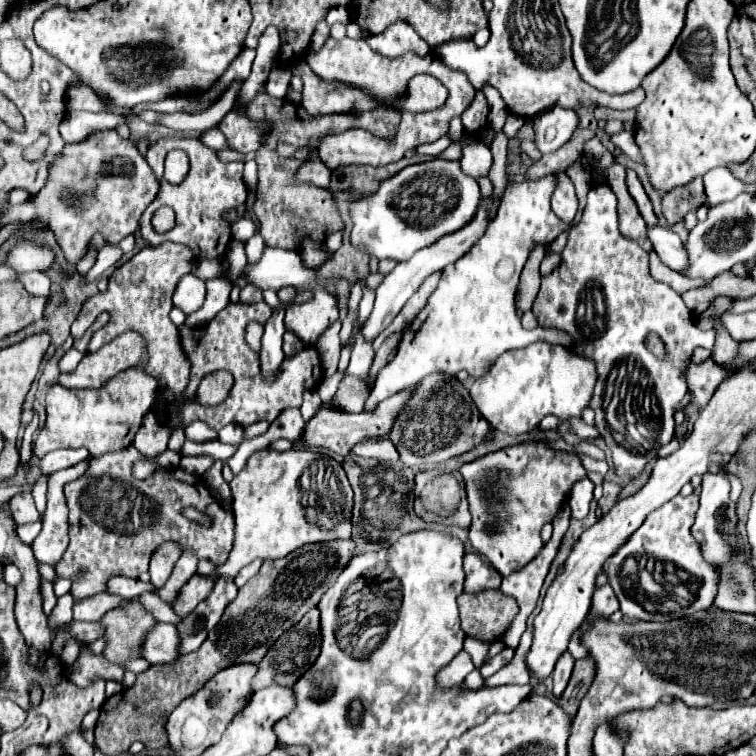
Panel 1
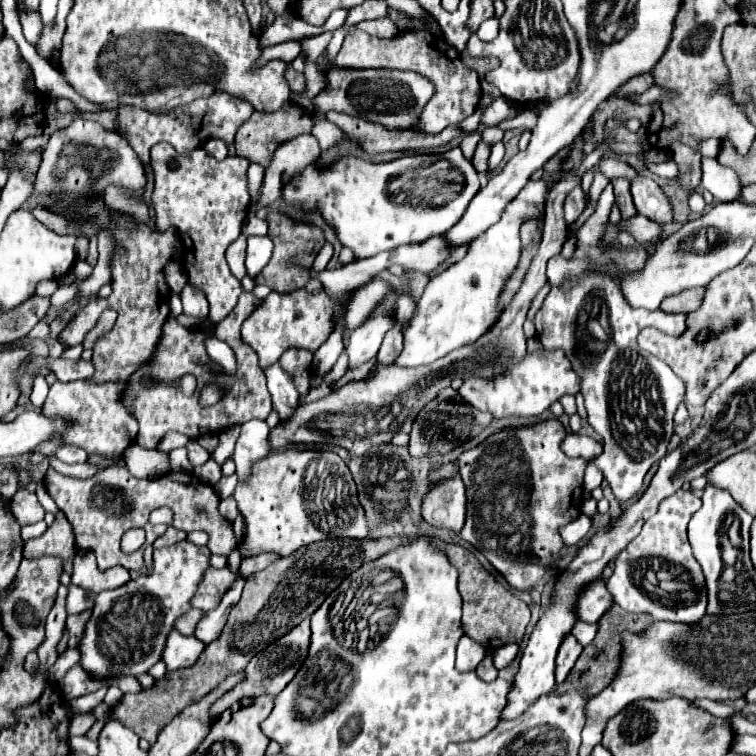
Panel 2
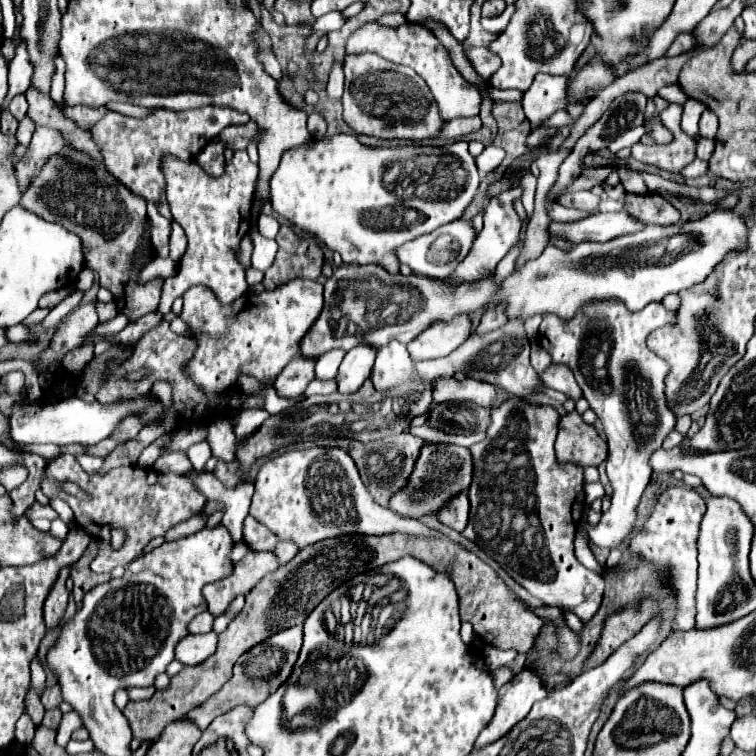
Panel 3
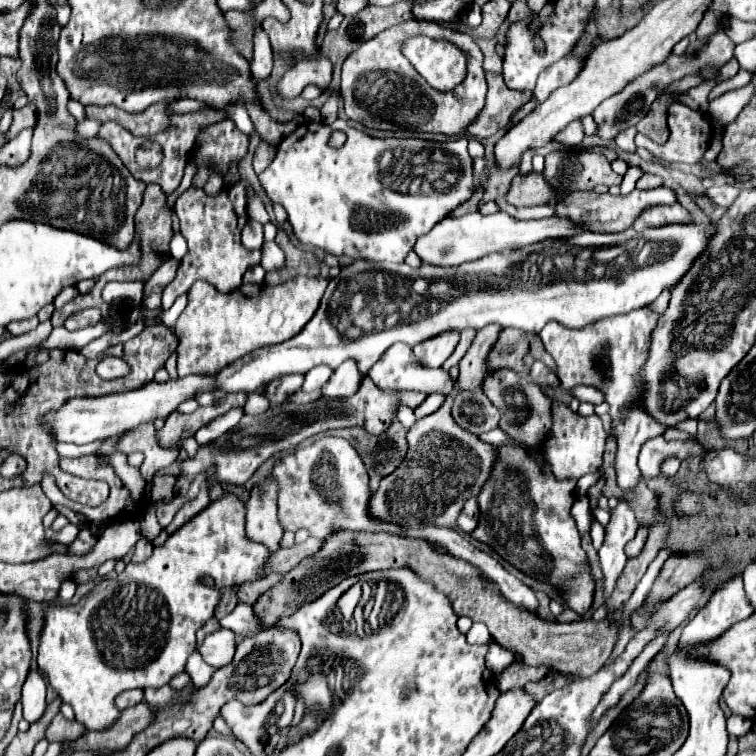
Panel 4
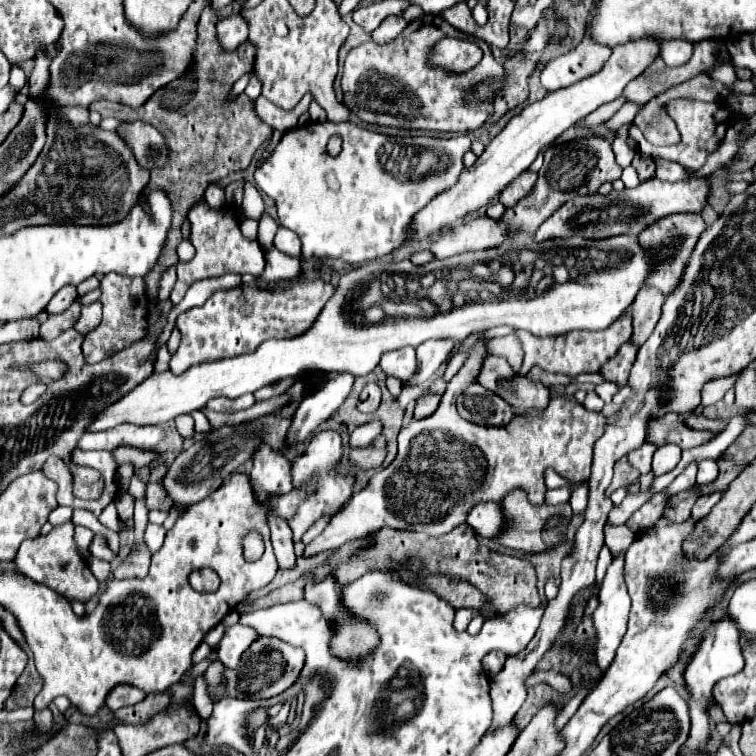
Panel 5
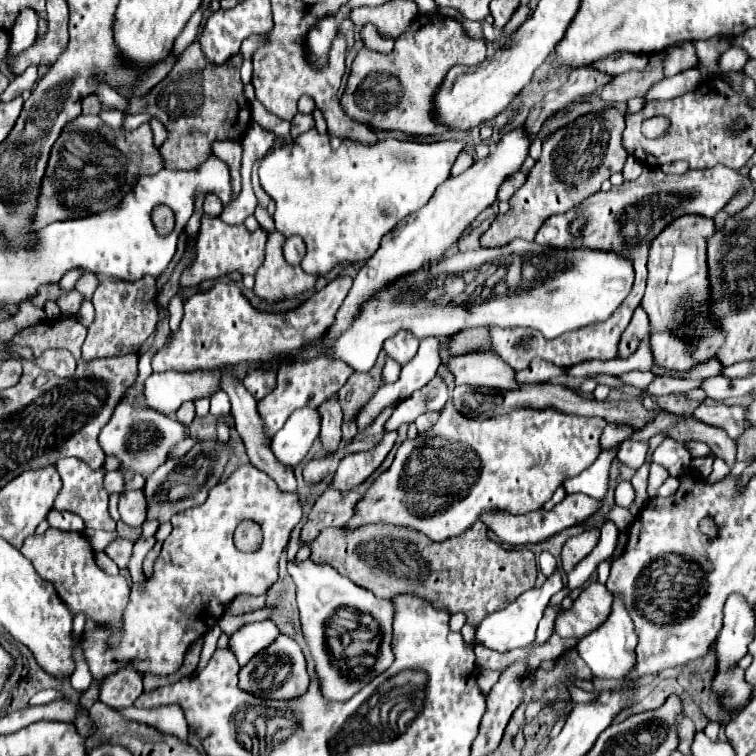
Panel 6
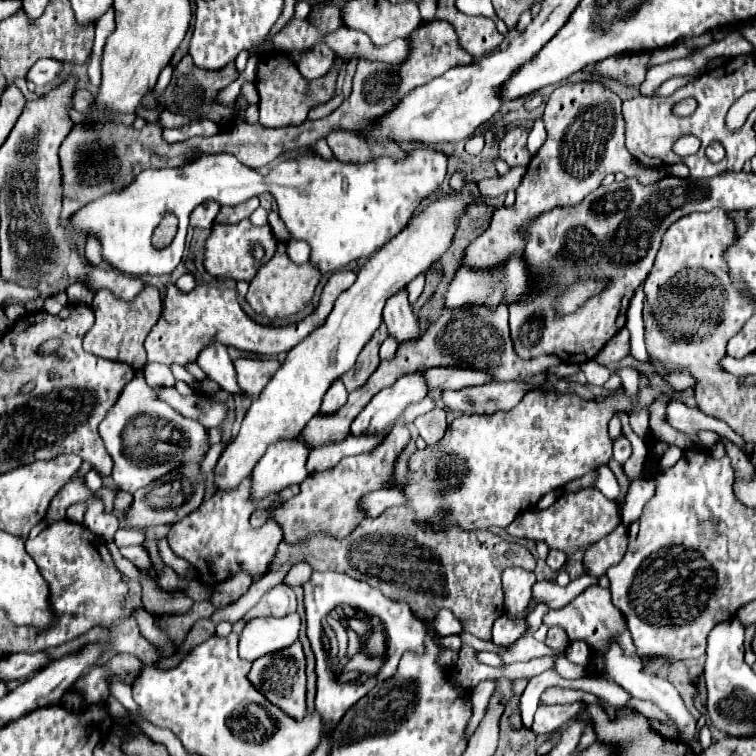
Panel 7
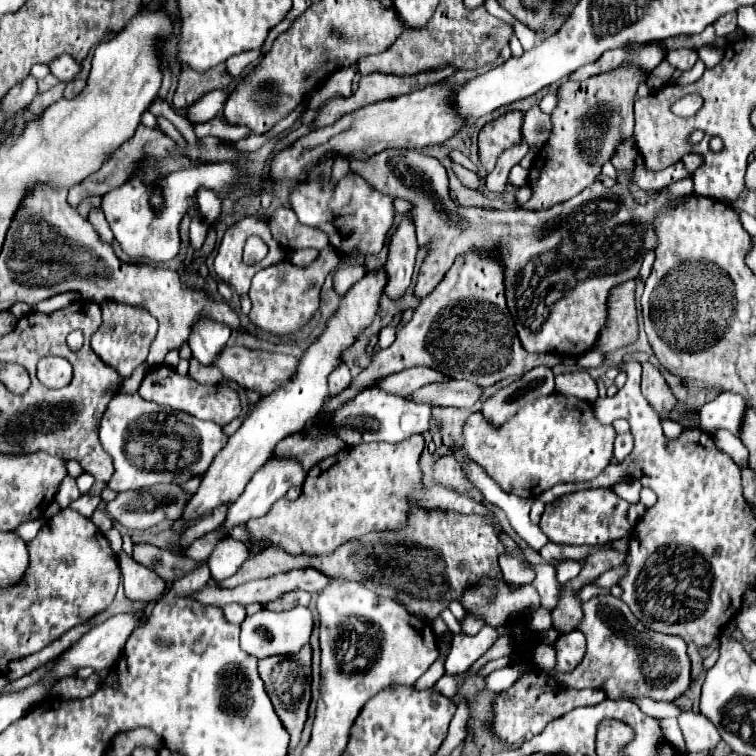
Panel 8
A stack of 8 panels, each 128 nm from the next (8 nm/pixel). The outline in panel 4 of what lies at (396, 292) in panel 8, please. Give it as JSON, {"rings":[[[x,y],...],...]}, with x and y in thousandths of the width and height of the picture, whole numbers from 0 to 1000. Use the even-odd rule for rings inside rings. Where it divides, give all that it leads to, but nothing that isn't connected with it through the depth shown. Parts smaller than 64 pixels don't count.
{"rings":[[[521,455],[521,458],[516,458],[505,468],[505,474],[487,489],[487,500],[503,516],[550,516],[550,519],[561,519],[561,521],[579,519],[587,526],[593,521],[598,521],[598,516],[603,513],[603,505],[595,500],[595,495],[590,489],[585,489],[585,487],[579,487],[579,489],[561,489],[561,484],[556,484],[556,479],[545,468],[542,458],[537,458],[537,455]]]}

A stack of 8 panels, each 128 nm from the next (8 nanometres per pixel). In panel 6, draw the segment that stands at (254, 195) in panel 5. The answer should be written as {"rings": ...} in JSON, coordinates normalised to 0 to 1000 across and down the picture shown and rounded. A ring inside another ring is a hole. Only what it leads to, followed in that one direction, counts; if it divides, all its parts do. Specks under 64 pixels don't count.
{"rings":[[[339,272],[339,278],[336,278],[336,286],[339,286],[339,291],[341,291],[341,296],[352,304],[352,307],[357,307],[360,302],[362,302],[362,291],[360,291],[360,286],[352,280],[352,275],[347,275],[347,272]]]}

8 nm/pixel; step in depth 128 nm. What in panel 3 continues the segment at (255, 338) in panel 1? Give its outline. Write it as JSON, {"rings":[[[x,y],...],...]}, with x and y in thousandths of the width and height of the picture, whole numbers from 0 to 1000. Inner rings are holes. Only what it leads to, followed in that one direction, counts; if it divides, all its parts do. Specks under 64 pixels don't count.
{"rings":[[[386,370],[347,389],[325,386],[312,402],[302,402],[302,407],[291,405],[272,378],[251,381],[241,394],[243,407],[238,421],[254,434],[262,450],[259,471],[249,479],[246,489],[278,532],[286,532],[291,521],[312,511],[315,492],[360,508],[376,481],[394,468],[397,450],[413,434],[429,405],[426,376],[415,370]]]}

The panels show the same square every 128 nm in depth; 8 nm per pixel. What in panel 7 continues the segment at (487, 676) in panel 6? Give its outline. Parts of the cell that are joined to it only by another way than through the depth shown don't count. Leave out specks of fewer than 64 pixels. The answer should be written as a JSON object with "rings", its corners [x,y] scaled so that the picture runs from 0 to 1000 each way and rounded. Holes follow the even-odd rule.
{"rings":[[[638,899],[638,902],[624,913],[624,934],[627,934],[627,942],[624,942],[619,966],[616,966],[619,974],[632,963],[635,952],[640,950],[640,937],[643,937],[648,921],[653,918],[653,913],[656,913],[656,899]]]}

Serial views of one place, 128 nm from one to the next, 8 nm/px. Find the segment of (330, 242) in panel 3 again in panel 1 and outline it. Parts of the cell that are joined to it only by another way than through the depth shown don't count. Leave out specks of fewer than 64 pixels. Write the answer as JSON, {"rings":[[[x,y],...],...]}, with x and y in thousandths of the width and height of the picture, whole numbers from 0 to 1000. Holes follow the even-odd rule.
{"rings":[[[571,209],[558,217],[537,220],[524,233],[508,238],[497,257],[463,267],[468,291],[466,323],[495,336],[497,341],[519,341],[524,347],[542,344],[556,328],[563,328],[590,310],[614,302],[638,267],[632,241],[611,230],[606,214]],[[532,286],[558,286],[558,299],[545,299]]]}

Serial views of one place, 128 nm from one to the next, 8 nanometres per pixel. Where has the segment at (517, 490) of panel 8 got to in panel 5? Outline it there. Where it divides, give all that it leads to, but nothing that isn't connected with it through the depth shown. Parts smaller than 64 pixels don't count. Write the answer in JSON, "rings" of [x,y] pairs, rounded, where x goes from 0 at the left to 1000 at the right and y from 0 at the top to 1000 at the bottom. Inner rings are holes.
{"rings":[[[638,447],[622,460],[616,479],[593,505],[579,542],[561,556],[545,556],[529,569],[524,608],[495,627],[487,643],[466,656],[455,677],[447,677],[429,704],[402,725],[402,738],[444,728],[450,720],[487,709],[508,696],[534,701],[550,698],[550,704],[585,709],[616,688],[624,667],[646,661],[661,664],[664,656],[680,646],[693,646],[698,661],[712,669],[720,664],[722,653],[722,619],[733,619],[754,638],[778,632],[786,585],[799,574],[799,550],[772,542],[770,534],[754,526],[730,524],[720,545],[685,550],[661,566],[619,561],[606,550],[603,529],[619,508],[631,504],[638,479],[646,471],[643,450],[646,447]],[[603,619],[614,619],[614,624],[603,624]]]}

